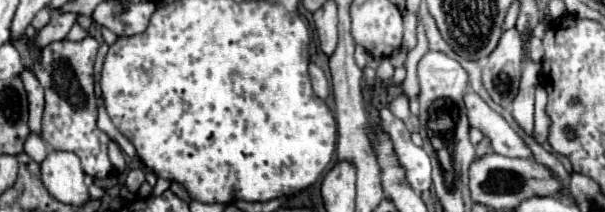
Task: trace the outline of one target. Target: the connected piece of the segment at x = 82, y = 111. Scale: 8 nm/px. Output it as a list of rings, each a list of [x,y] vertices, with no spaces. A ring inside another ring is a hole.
[[[88,35],[84,41],[74,43],[68,39],[54,41],[40,51],[40,57],[32,65],[38,81],[46,93],[46,109],[42,117],[42,139],[52,149],[74,151],[82,159],[86,175],[106,179],[114,173],[108,159],[110,137],[96,127],[98,99],[94,95],[94,59],[98,53],[98,41]]]

